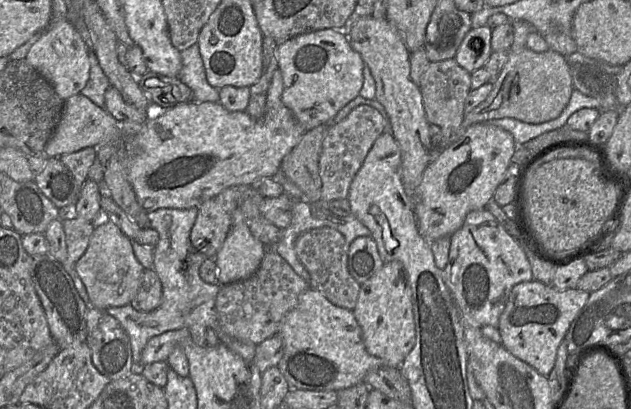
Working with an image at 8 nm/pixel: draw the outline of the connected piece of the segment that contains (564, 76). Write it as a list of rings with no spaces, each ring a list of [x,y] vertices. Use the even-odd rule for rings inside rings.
[[[525,48],[510,52],[508,60],[487,99],[470,113],[464,115],[459,130],[453,135],[456,142],[472,124],[492,119],[514,118],[529,124],[540,124],[560,116],[568,105],[574,90],[571,68],[562,54],[548,50],[534,52]]]

